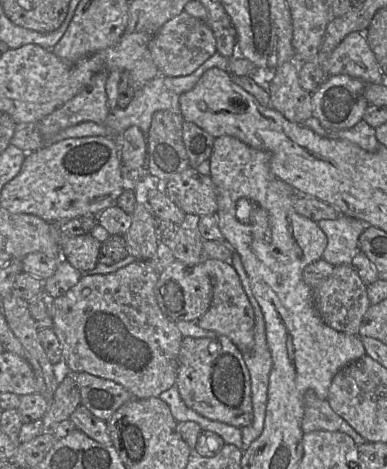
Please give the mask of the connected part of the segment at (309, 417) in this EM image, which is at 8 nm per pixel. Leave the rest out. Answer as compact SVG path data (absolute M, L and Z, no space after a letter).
M309 390L304 396L304 416L302 430L304 433L313 431L338 431L352 437L356 445L366 440L358 434L342 417L333 411L327 400L321 400Z

